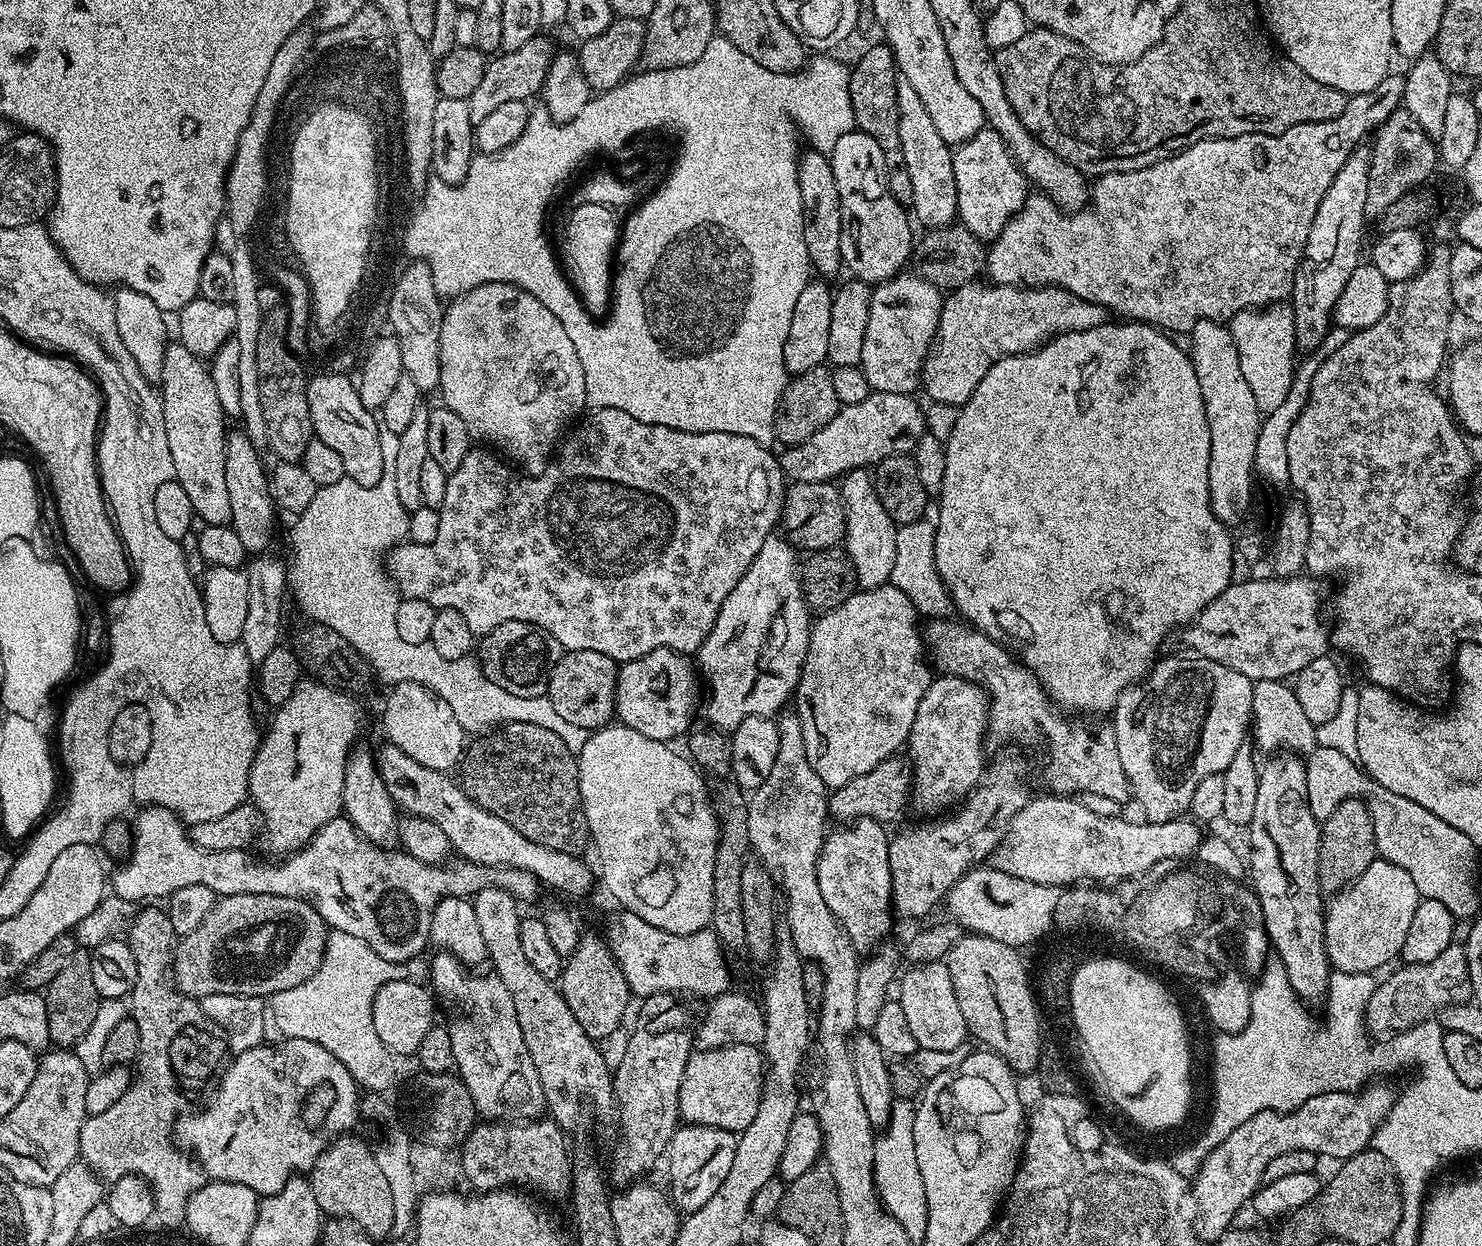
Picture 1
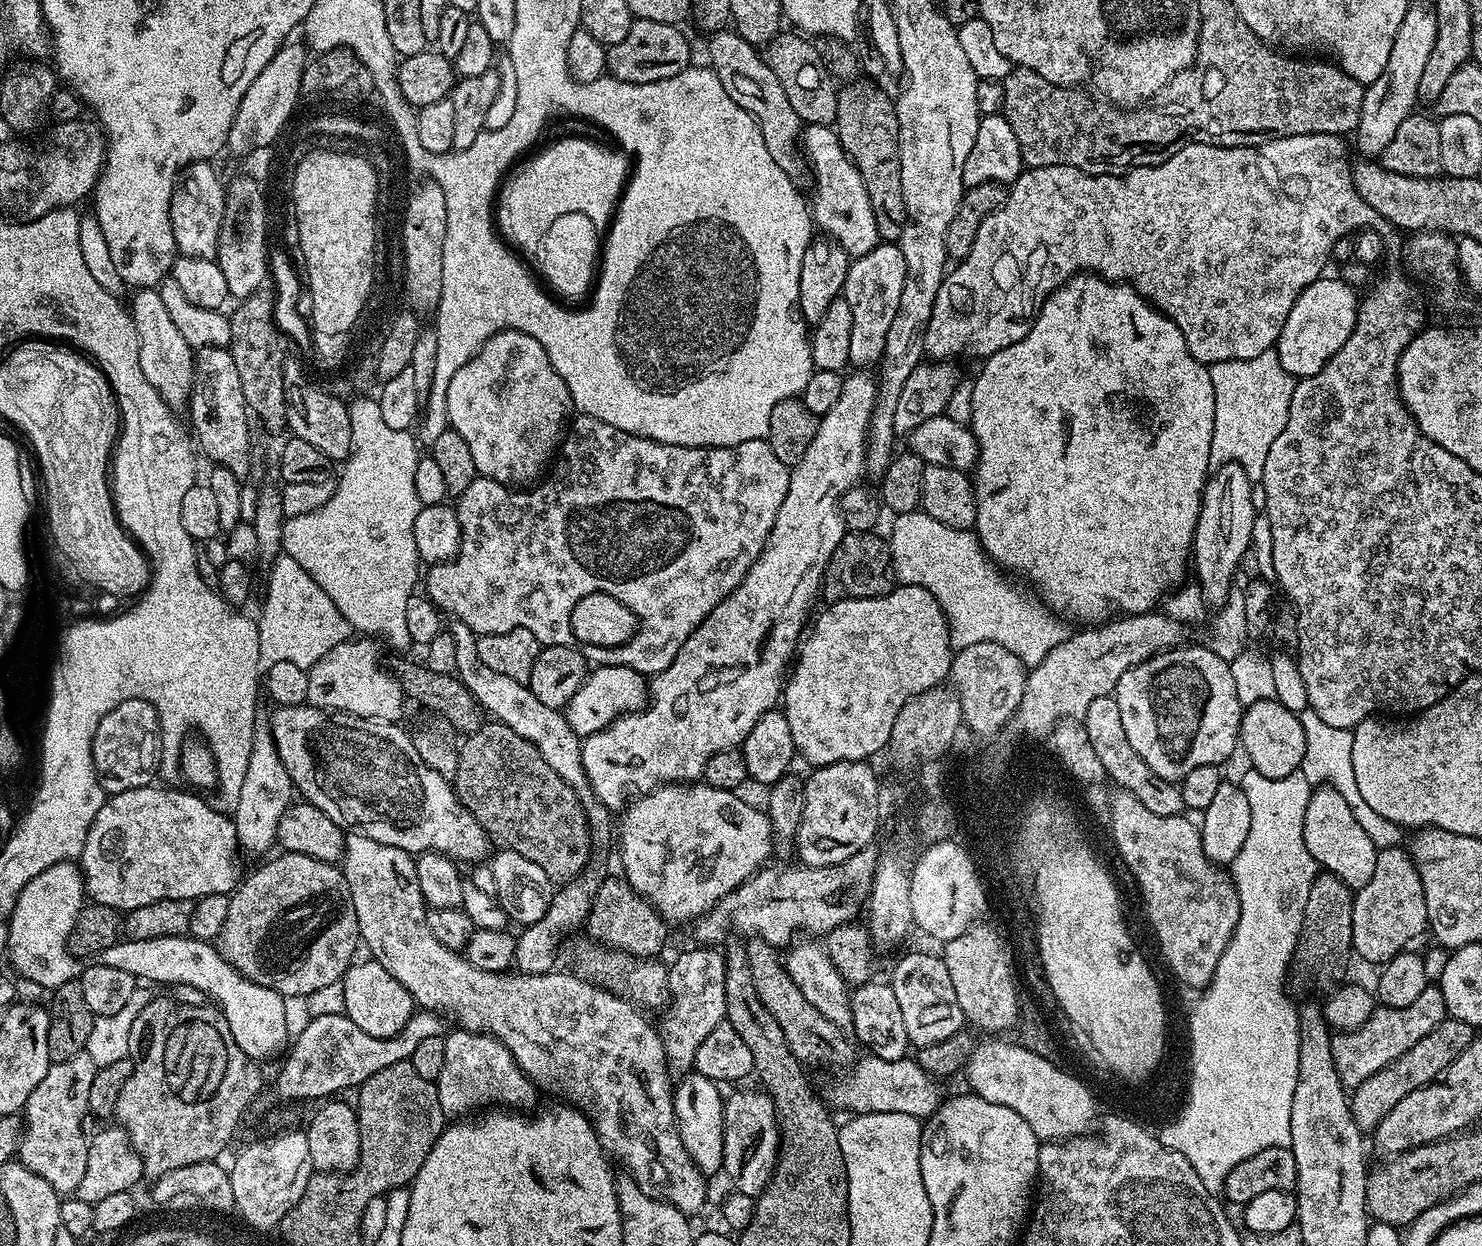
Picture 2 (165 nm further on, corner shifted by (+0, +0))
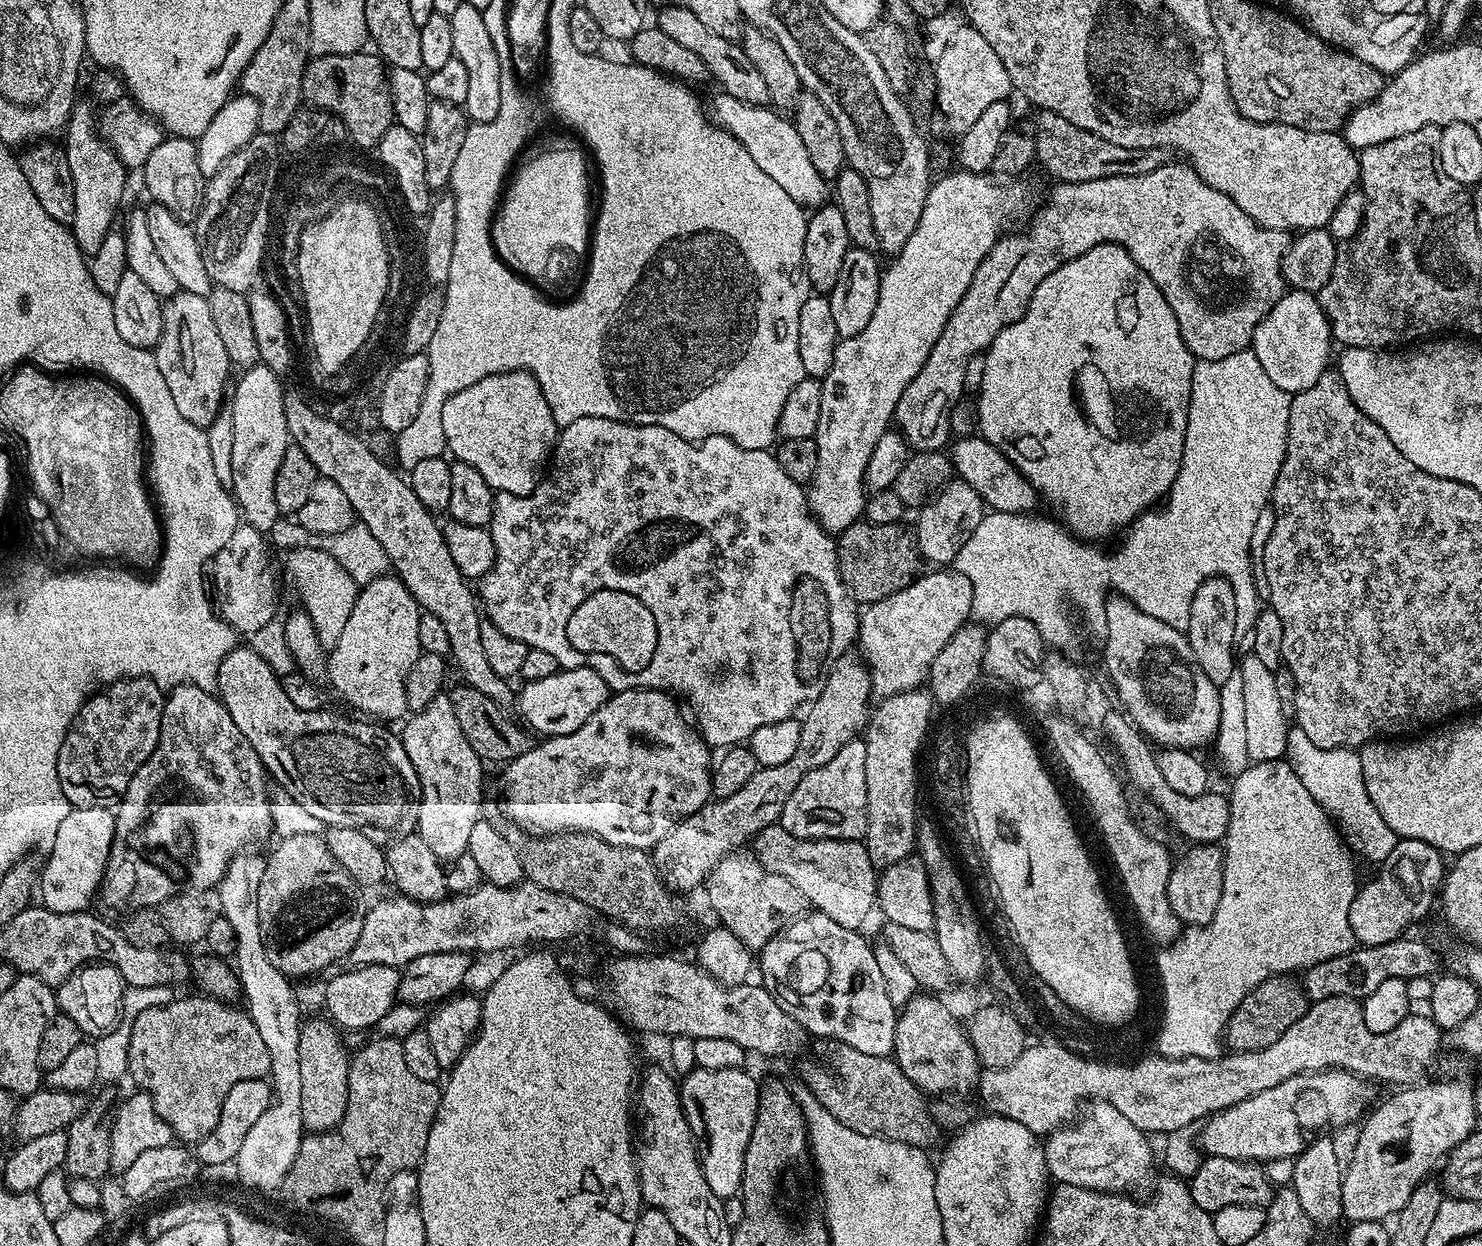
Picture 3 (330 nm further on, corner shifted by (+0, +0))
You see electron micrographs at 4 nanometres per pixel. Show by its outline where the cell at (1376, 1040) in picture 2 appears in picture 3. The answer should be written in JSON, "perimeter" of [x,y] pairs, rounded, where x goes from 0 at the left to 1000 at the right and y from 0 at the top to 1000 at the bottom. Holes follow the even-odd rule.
{"perimeter":[[[896,857],[894,860],[880,860],[878,864],[868,865],[868,868],[862,868],[862,872],[857,872],[857,875],[852,875],[852,878],[846,878],[841,881],[841,884],[835,884],[813,898],[810,915],[808,912],[809,924],[812,928],[824,928],[845,933],[874,929],[879,924],[877,905],[881,905],[883,909],[888,909],[890,905],[907,905],[909,902],[914,903],[924,892],[926,885],[926,876],[920,873],[920,870],[922,871],[921,864],[915,864],[908,857]]]}

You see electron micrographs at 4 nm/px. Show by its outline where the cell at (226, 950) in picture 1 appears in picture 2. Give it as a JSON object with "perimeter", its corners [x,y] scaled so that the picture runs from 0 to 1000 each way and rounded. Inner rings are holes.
{"perimeter":[[[190,683],[188,686],[174,694],[160,709],[154,719],[155,730],[144,758],[148,767],[169,788],[182,792],[192,801],[207,801],[218,792],[229,790],[241,770],[240,760],[244,758],[242,734],[239,734],[236,711],[233,711],[231,699],[226,693],[200,684]]]}

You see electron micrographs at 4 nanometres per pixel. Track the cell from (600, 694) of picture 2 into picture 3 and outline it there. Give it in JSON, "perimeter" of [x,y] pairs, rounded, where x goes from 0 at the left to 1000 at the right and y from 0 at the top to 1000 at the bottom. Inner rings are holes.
{"perimeter":[[[382,536],[371,541],[371,544],[357,546],[353,551],[350,555],[350,577],[360,588],[365,587],[364,590],[367,592],[387,589],[387,586],[390,586],[404,567],[408,565],[412,558],[410,548],[397,536]]]}

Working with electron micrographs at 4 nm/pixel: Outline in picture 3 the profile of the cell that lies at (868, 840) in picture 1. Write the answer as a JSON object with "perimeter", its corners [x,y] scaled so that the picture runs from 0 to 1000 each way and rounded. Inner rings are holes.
{"perimeter":[[[578,592],[571,596],[557,615],[547,618],[536,637],[530,640],[526,661],[542,674],[579,674],[585,669],[584,597]]]}

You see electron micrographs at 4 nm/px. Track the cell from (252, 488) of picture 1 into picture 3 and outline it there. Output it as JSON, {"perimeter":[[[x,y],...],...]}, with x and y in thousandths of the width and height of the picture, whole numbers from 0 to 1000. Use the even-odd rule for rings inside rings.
{"perimeter":[[[119,234],[117,238],[113,238],[109,244],[109,268],[105,275],[104,285],[107,291],[107,297],[109,297],[109,303],[112,303],[112,311],[117,319],[120,329],[123,329],[123,335],[131,339],[131,342],[140,344],[144,339],[145,333],[152,324],[151,311],[154,308],[154,295],[155,290],[146,262],[144,262],[144,253],[142,252],[141,238]]]}

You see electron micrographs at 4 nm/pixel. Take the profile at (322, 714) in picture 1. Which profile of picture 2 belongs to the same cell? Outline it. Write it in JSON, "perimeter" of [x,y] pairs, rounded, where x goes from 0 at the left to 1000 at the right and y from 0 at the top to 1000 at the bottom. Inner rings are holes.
{"perimeter":[[[235,512],[225,518],[208,537],[207,564],[222,571],[235,571],[248,578],[269,579],[273,571],[274,559],[270,548],[261,535],[256,534],[257,518],[251,512]]]}

